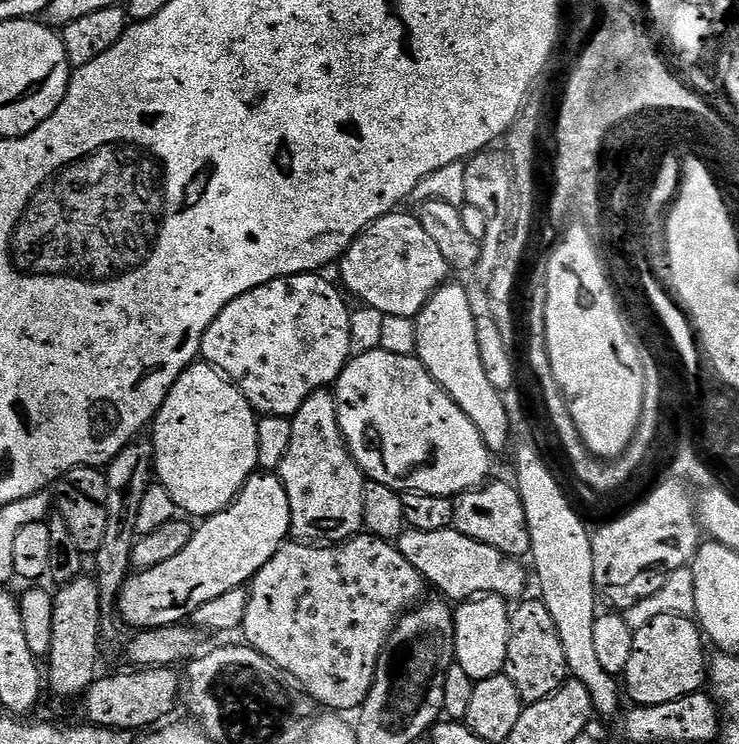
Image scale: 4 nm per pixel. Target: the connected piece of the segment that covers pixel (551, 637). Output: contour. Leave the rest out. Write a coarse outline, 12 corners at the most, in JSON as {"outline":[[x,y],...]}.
{"outline":[[539,598],[510,612],[503,675],[525,705],[569,675],[554,618]]}

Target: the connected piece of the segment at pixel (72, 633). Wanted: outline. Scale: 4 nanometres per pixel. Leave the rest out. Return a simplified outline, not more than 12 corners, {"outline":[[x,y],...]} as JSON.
{"outline":[[91,575],[54,596],[47,683],[79,697],[102,656],[100,591]]}

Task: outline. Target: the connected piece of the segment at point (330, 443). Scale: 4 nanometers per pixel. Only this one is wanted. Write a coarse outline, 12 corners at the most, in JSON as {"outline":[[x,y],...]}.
{"outline":[[331,391],[291,417],[278,475],[290,533],[331,546],[361,535],[364,472]]}

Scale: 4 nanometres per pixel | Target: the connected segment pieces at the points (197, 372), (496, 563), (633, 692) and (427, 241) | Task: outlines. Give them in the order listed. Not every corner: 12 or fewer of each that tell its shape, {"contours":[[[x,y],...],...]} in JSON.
{"contours":[[[194,362],[156,415],[155,479],[189,517],[258,468],[258,413]],[[454,527],[408,528],[402,558],[448,602],[525,595],[517,557]],[[691,616],[635,629],[622,677],[636,706],[706,684],[705,637]],[[389,212],[338,267],[386,316],[419,316],[450,280],[419,218]]]}

